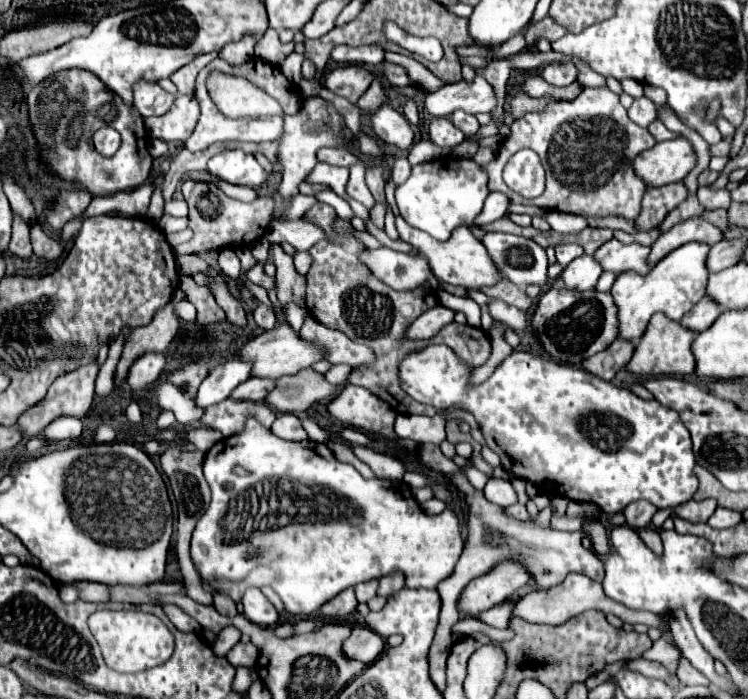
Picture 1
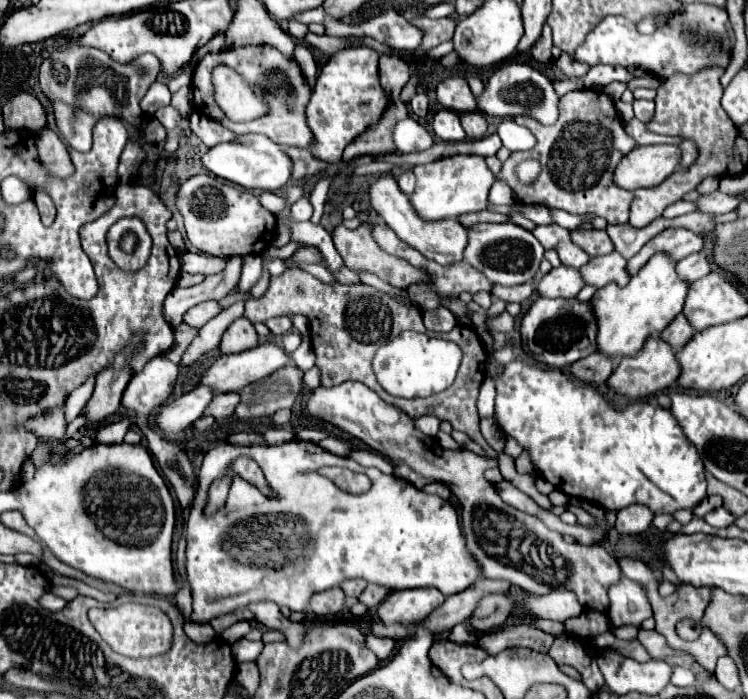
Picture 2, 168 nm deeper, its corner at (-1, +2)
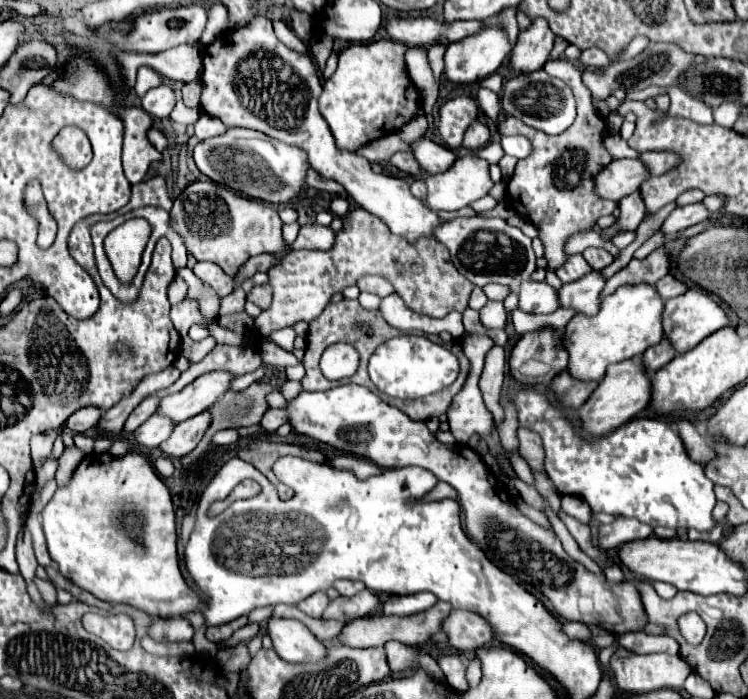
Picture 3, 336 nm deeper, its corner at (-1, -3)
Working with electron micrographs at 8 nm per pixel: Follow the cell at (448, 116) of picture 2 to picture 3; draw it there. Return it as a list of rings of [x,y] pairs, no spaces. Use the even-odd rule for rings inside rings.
[[[467,95],[449,99],[441,107],[441,121],[439,121],[437,129],[443,137],[443,141],[447,143],[447,147],[451,147],[451,149],[461,147],[463,133],[477,119],[477,113],[479,113],[477,101]]]

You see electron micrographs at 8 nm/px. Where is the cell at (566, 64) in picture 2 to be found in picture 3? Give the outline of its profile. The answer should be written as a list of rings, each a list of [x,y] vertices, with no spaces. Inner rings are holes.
[[[591,47],[591,49],[585,49],[585,51],[581,53],[579,63],[581,63],[583,67],[587,67],[587,65],[607,65],[607,63],[609,63],[609,57],[607,57],[607,53],[605,53],[603,49]]]

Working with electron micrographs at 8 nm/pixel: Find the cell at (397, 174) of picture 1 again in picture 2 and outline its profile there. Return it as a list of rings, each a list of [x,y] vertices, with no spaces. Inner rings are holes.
[[[411,170],[399,174],[399,176],[397,176],[397,184],[399,184],[399,188],[401,188],[405,194],[413,192],[413,188],[415,188],[415,174],[413,174]]]

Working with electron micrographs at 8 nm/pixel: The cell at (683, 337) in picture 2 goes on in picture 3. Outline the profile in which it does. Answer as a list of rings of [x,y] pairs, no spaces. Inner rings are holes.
[[[663,339],[659,345],[647,349],[641,357],[643,357],[643,365],[647,365],[647,373],[655,373],[657,369],[661,369],[663,365],[667,365],[677,353],[673,351],[671,343],[667,339]]]

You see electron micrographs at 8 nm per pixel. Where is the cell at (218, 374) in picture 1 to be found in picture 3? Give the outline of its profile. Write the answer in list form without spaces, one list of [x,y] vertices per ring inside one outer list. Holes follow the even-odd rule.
[[[151,415],[137,431],[133,431],[133,437],[139,445],[143,447],[149,447],[149,449],[155,449],[159,447],[165,439],[169,439],[171,431],[173,431],[173,423],[165,417],[159,417],[159,415]]]

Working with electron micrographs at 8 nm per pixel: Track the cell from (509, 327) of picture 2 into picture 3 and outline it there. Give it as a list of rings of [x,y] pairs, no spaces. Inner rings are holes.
[[[487,301],[479,313],[481,313],[481,323],[487,329],[503,329],[505,327],[507,313],[505,313],[505,307],[501,301]]]

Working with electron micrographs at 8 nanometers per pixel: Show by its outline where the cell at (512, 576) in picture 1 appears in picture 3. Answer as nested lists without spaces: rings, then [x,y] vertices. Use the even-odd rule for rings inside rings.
[[[437,601],[431,609],[427,609],[425,613],[415,613],[415,615],[407,615],[407,617],[385,617],[383,613],[377,615],[367,615],[361,619],[355,619],[351,623],[347,623],[341,633],[337,635],[337,641],[341,645],[353,647],[353,649],[363,649],[363,647],[379,647],[385,645],[387,641],[399,641],[405,645],[423,645],[429,641],[431,633],[441,631],[441,621],[449,615],[451,605],[447,605],[445,601]]]

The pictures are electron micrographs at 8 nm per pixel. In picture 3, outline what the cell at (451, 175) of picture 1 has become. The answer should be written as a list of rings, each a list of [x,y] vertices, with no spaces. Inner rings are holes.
[[[467,153],[459,157],[453,167],[445,173],[439,175],[427,175],[425,177],[429,195],[427,195],[427,205],[433,211],[457,211],[461,207],[467,207],[471,201],[477,201],[489,193],[493,187],[493,181],[489,177],[489,163],[483,161],[481,157],[475,157],[475,153]]]

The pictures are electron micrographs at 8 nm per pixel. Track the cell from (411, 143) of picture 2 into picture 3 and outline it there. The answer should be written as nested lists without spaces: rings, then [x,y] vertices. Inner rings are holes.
[[[421,139],[417,145],[413,145],[413,155],[419,161],[421,169],[427,171],[429,175],[447,171],[457,159],[457,155],[451,149],[437,145],[429,139]]]

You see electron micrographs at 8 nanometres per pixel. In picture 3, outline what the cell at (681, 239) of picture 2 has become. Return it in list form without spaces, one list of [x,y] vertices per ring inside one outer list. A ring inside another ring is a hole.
[[[655,249],[649,257],[645,259],[631,259],[627,267],[617,271],[613,277],[607,279],[607,285],[603,287],[603,297],[611,295],[617,287],[623,285],[655,285],[661,277],[665,277],[671,269],[669,255],[665,249]]]

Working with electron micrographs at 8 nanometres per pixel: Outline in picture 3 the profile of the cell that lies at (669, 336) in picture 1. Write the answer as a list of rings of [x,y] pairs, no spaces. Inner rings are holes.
[[[629,359],[623,363],[609,365],[601,385],[591,393],[591,397],[579,409],[581,427],[591,437],[607,435],[615,431],[619,425],[625,425],[627,421],[631,421],[637,413],[641,413],[649,405],[649,401],[651,401],[651,381],[645,369],[641,367],[639,359]]]

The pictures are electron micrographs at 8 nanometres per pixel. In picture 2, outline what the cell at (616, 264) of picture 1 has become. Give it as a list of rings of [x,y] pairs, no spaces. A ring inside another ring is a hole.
[[[613,250],[611,254],[605,254],[605,256],[591,258],[581,268],[581,274],[587,284],[593,284],[597,288],[601,288],[609,282],[617,282],[619,286],[623,286],[631,278],[631,274],[627,272],[627,258],[623,258],[617,250]]]

